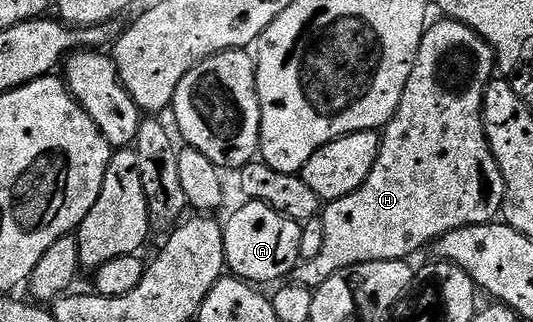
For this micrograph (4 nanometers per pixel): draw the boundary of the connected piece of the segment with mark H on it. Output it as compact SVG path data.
M440 17L440 20L433 22L427 28L418 45L418 57L414 61L414 69L410 73L410 81L406 81L406 89L402 93L402 101L394 113L394 117L383 128L380 136L380 152L378 161L374 161L374 169L370 169L370 177L366 177L364 184L354 193L342 197L338 201L327 204L323 208L322 218L325 225L325 241L323 242L322 251L318 257L308 262L301 262L294 272L295 282L300 283L303 287L313 289L321 287L330 277L334 277L342 269L362 265L370 261L394 261L395 259L407 260L408 255L415 251L420 251L424 246L435 244L437 239L441 239L446 233L454 229L462 229L470 225L479 223L493 222L501 214L504 206L504 178L500 172L498 161L488 144L488 138L484 132L484 94L488 84L494 78L494 72L497 70L496 53L492 47L480 36L474 29L470 29L466 24L458 22L456 19Z

